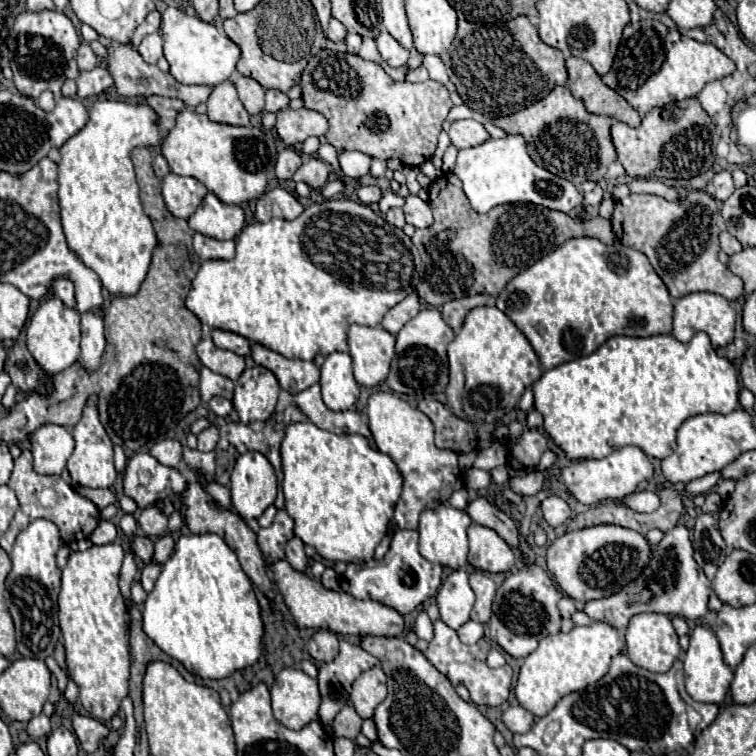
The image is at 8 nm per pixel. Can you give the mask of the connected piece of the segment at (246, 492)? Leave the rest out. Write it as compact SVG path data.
M261 453L241 455L233 467L229 489L233 491L233 507L245 521L261 517L277 495L277 477L267 457Z

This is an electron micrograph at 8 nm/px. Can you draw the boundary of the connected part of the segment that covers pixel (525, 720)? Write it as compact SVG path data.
M517 705L517 707L507 707L503 711L503 723L513 733L525 733L535 723L535 717L527 709Z

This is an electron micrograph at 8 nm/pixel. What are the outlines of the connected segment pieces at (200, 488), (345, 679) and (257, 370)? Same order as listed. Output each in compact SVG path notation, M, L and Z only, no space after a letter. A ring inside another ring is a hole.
M195 479L195 481L189 481L189 483L187 483L187 489L185 489L179 497L181 497L183 515L185 515L185 523L187 523L189 531L191 531L191 533L217 533L217 535L221 535L221 537L225 539L225 543L237 553L239 563L241 563L241 569L245 571L245 575L257 585L259 591L265 593L265 597L273 599L273 597L275 597L275 585L273 585L273 581L271 581L271 577L269 577L269 573L267 573L267 569L265 569L263 553L261 553L261 549L259 549L259 545L257 545L257 537L255 537L255 533L249 529L249 525L247 525L235 511L219 507L219 505L211 499L211 495L207 493L205 485L199 483L197 479Z
M341 641L339 657L331 663L323 663L319 669L319 691L321 691L321 707L319 719L321 723L331 723L335 713L343 709L349 701L353 681L367 669L379 665L379 659L367 653L361 645L351 641Z
M261 365L247 367L237 379L233 395L233 409L241 423L267 421L275 411L279 391L279 381L269 369Z

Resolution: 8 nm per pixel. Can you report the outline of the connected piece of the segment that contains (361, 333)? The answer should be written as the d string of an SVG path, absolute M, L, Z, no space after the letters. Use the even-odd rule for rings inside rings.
M353 323L347 331L347 341L355 381L363 387L375 387L385 381L395 353L395 337L383 327L363 327Z

